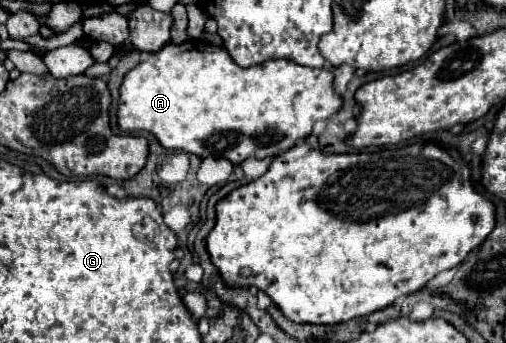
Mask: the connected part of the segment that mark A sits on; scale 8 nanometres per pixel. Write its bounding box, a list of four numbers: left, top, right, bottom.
[116,40,342,164]

